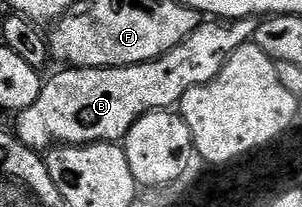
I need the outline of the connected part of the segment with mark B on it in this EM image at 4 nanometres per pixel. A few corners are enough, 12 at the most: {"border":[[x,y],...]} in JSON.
{"border":[[206,19],[143,65],[63,68],[17,114],[35,151],[118,143],[253,42]]}

